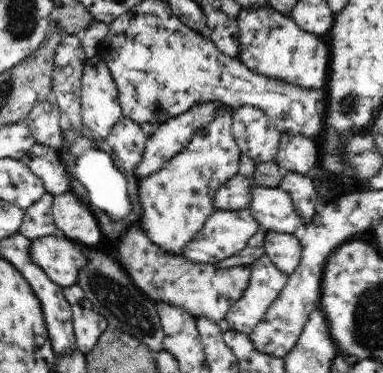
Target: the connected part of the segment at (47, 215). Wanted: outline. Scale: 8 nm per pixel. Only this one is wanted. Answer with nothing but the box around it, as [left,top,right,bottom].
[19,193,66,239]

